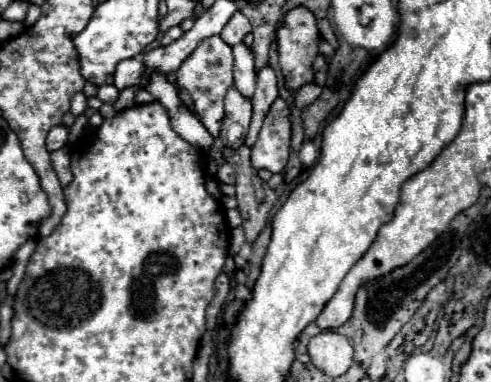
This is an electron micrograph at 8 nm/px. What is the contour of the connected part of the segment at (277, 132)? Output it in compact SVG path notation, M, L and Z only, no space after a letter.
M276 98L266 114L260 136L252 146L252 166L256 170L266 169L272 174L281 173L290 156L290 136L290 106L284 98Z

